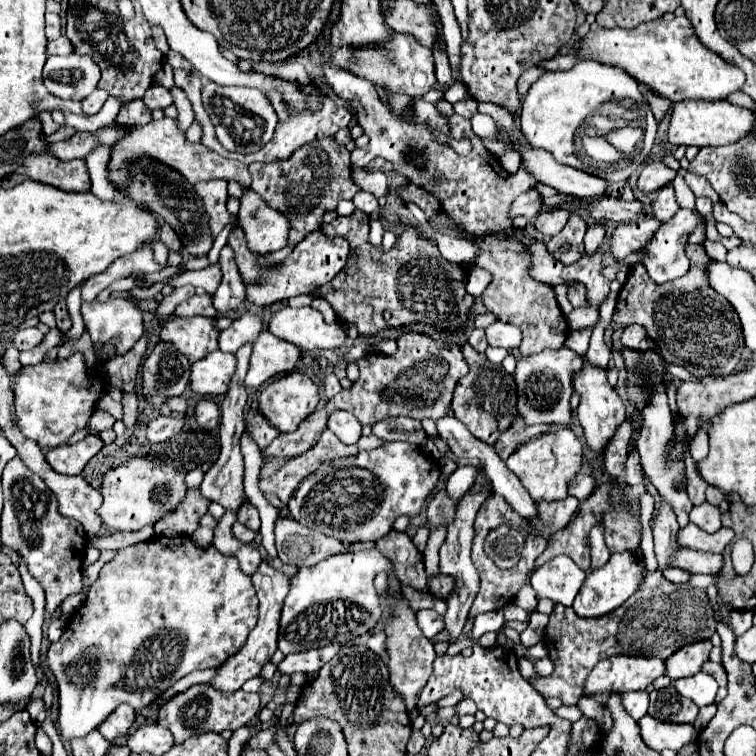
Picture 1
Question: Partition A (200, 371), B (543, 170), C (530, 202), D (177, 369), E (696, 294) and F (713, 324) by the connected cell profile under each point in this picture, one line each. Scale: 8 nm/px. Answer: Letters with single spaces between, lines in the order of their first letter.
A
B
C
D
E F

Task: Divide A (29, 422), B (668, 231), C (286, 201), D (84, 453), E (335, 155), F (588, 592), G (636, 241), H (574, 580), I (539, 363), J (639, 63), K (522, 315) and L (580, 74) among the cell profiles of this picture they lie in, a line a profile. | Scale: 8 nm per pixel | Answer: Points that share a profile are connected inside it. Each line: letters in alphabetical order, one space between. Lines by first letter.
A
B
C E
D
F
G
H
I
J
K
L

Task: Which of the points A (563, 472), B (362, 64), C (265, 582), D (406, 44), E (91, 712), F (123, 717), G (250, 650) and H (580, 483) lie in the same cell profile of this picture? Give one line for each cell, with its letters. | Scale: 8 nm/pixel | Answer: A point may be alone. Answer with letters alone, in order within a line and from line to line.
A
B D
C G
E
F
H

